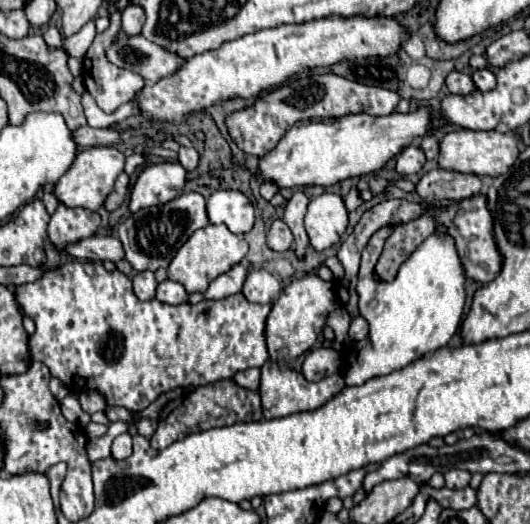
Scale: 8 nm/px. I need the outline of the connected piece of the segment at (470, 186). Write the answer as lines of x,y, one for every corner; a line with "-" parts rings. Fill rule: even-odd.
430,170
422,176
422,180
416,184
418,196
428,202
440,202
440,200
464,200
478,192
482,192
482,178
476,174
462,174
454,170

